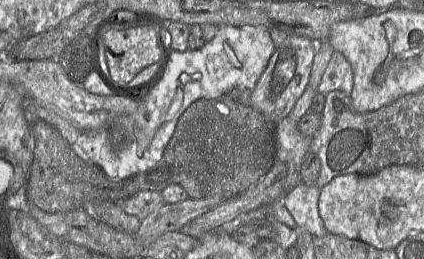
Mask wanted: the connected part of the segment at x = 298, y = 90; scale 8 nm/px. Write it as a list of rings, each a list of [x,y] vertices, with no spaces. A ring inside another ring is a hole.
[[[288,35],[280,46],[275,48],[269,62],[261,74],[251,95],[251,105],[260,111],[271,122],[277,123],[290,114],[297,100],[302,96],[309,85],[311,68],[317,51],[317,44],[303,36]]]

